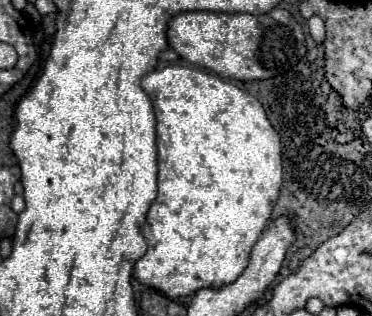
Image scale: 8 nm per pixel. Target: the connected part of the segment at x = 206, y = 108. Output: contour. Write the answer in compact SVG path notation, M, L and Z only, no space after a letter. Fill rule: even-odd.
M166 66L162 70L154 70L142 78L142 90L150 96L154 104L156 114L156 146L158 146L158 196L150 206L150 212L146 216L144 224L144 238L148 242L148 252L134 264L134 278L146 286L152 286L160 292L164 292L170 298L180 298L194 294L200 288L206 286L222 286L228 282L234 282L242 270L248 264L248 256L260 234L264 232L270 214L276 206L278 192L282 186L282 154L280 154L280 136L272 128L262 104L250 96L248 92L232 86L230 82L224 82L212 72L202 72L198 68L186 68L186 66Z

